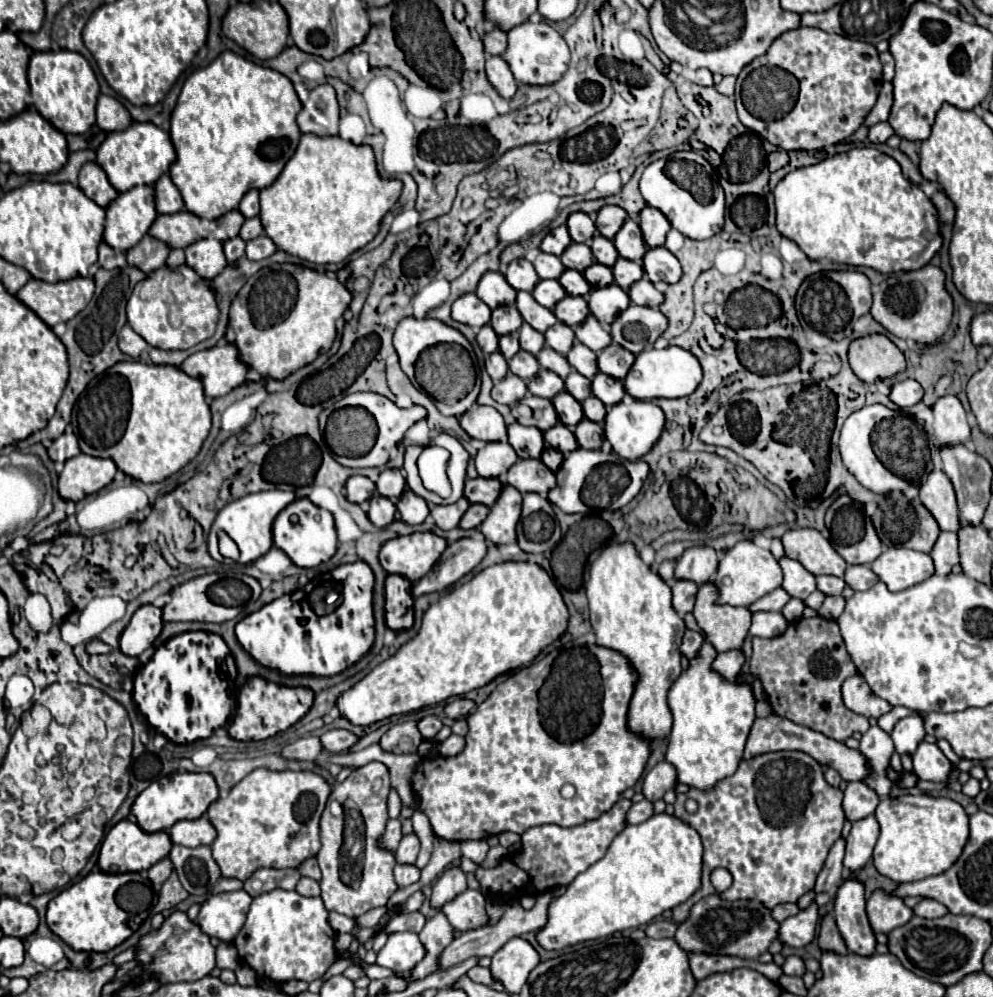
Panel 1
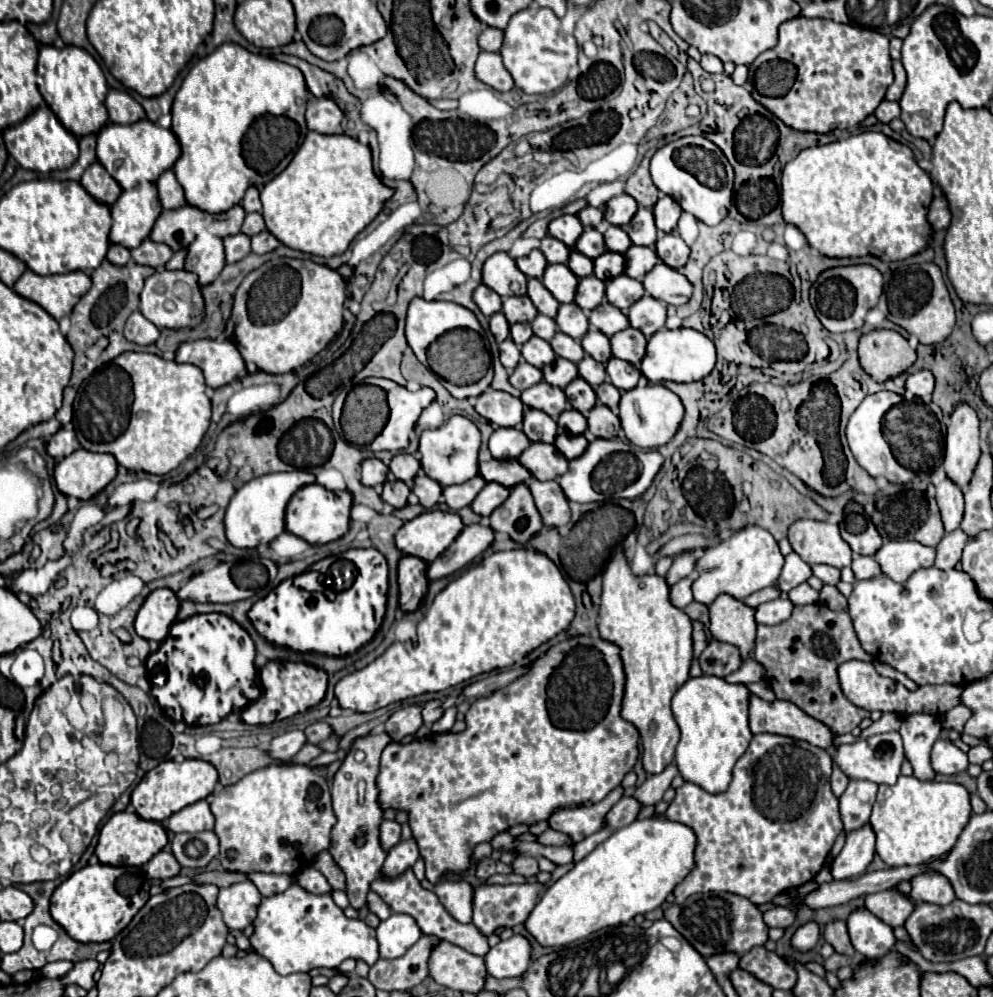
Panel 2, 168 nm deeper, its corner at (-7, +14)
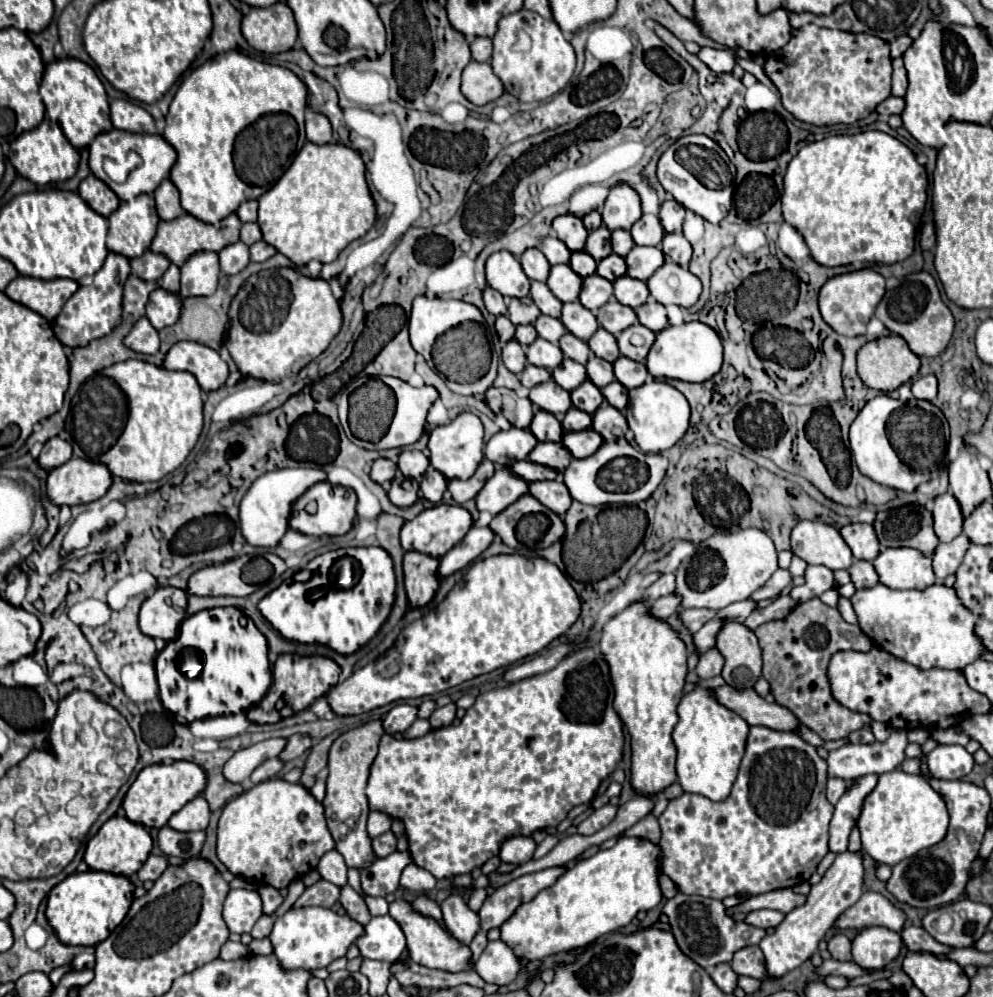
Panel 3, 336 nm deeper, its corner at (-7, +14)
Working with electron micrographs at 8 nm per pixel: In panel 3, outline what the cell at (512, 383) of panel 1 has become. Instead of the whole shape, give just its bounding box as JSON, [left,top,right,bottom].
[519,364,551,388]

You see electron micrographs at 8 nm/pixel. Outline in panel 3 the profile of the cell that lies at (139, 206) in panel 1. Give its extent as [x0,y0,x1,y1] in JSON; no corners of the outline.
[107,194,159,258]

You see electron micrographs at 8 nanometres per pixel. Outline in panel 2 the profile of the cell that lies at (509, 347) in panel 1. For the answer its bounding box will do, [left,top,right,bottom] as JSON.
[511,324,533,346]

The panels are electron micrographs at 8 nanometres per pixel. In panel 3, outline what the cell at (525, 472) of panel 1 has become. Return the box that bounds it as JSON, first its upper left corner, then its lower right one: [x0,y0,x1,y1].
[529,442,573,472]

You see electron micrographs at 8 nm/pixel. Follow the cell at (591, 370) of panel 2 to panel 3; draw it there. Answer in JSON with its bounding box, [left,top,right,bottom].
[585,354,615,388]

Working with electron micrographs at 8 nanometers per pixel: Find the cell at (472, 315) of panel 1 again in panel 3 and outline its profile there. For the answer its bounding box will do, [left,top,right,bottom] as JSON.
[483,286,507,316]

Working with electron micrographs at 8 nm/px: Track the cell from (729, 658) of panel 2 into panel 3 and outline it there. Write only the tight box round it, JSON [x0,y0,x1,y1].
[697,648,725,680]

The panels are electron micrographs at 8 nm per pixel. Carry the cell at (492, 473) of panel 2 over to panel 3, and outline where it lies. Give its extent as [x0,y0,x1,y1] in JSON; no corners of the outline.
[509,460,557,482]

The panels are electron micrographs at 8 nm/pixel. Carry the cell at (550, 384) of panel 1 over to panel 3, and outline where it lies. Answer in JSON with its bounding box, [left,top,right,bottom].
[551,358,587,390]

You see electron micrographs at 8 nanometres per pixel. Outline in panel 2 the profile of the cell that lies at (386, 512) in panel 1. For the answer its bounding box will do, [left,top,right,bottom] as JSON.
[381,478,411,508]

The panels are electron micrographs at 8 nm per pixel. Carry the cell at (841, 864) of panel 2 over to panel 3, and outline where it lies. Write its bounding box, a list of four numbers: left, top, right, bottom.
[761,852,863,978]

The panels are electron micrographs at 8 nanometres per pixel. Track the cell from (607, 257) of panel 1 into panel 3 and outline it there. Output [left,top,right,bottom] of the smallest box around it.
[611,230,633,256]

